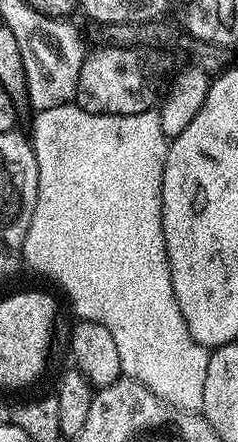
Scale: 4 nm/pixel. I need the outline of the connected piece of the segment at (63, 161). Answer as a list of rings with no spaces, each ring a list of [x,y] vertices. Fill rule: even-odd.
[[[72,102],[54,106],[53,109],[41,109],[36,111],[33,117],[35,121],[31,124],[29,139],[39,167],[39,185],[37,186],[37,202],[33,206],[33,218],[29,222],[29,230],[21,245],[24,262],[33,271],[48,276],[53,283],[63,287],[63,292],[71,299],[71,308],[76,312],[79,320],[92,320],[105,326],[105,330],[109,330],[113,343],[117,346],[117,354],[121,357],[121,373],[126,379],[141,382],[141,386],[145,386],[150,392],[157,394],[157,398],[161,398],[177,409],[202,409],[209,352],[189,334],[189,326],[185,326],[185,318],[181,318],[181,306],[177,306],[177,298],[173,294],[173,282],[169,274],[169,262],[163,237],[163,199],[161,198],[163,167],[169,140],[161,130],[158,111],[152,110],[132,116],[98,116],[89,114]]]

